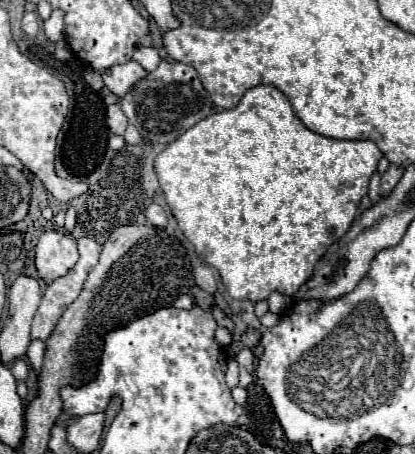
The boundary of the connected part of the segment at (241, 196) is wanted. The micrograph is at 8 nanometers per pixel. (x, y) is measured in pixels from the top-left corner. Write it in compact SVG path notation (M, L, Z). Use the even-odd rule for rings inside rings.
M257 85L245 91L239 105L229 111L213 113L187 129L181 137L177 137L173 143L169 143L157 157L155 157L155 173L159 179L159 185L163 189L165 201L171 207L173 217L179 223L179 229L189 239L189 243L195 247L195 253L199 259L211 267L215 267L221 275L223 285L227 287L227 293L233 299L249 299L249 301L263 301L271 295L271 291L279 291L283 295L295 297L299 287L311 277L315 263L321 259L321 255L327 251L327 247L335 241L339 241L351 227L353 219L357 217L357 207L363 195L367 195L369 179L377 171L377 163L383 157L379 147L373 141L341 141L341 139L327 139L323 135L317 135L309 131L293 113L291 103L285 99L285 95L275 89L273 85Z

